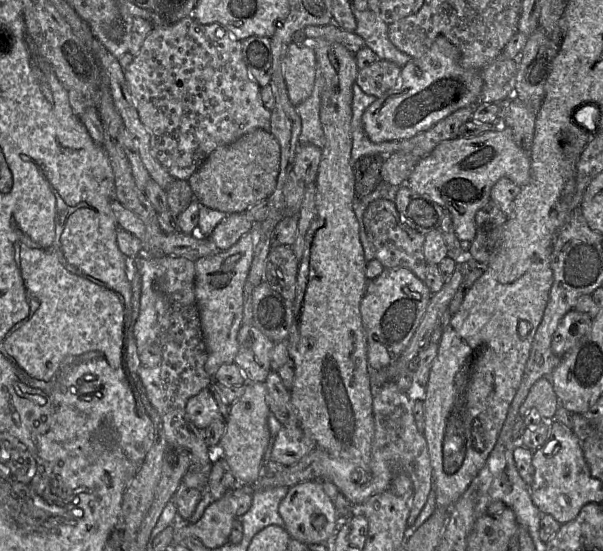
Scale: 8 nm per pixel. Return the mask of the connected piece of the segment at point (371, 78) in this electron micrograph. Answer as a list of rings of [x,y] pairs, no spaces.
[[[378,59],[358,71],[356,83],[366,94],[380,98],[397,86],[401,69],[391,61]]]

